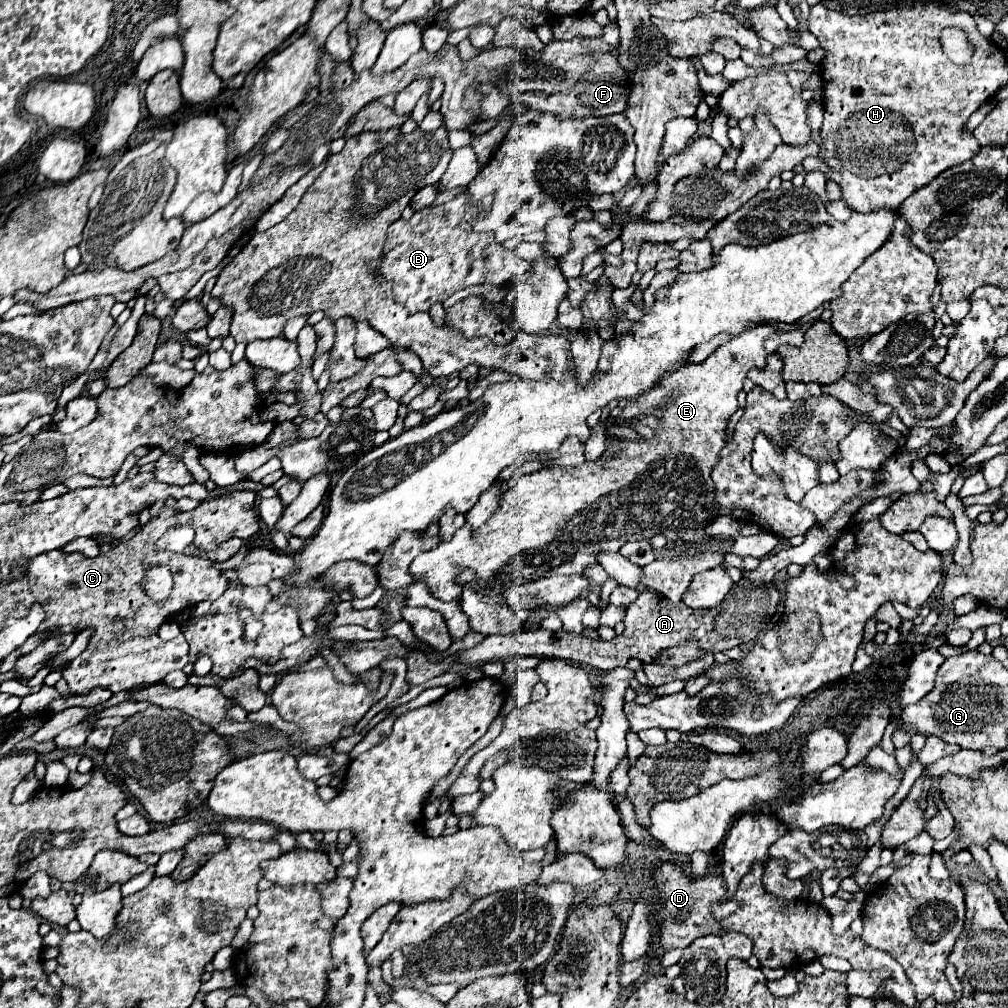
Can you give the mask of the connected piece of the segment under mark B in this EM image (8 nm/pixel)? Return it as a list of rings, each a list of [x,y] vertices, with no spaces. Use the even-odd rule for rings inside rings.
[[[459,195],[443,205],[425,207],[425,209],[417,211],[409,221],[399,219],[387,229],[387,241],[385,241],[385,253],[383,253],[385,259],[381,265],[381,275],[383,275],[383,279],[393,283],[395,301],[403,303],[409,313],[429,311],[429,307],[433,303],[443,303],[449,295],[453,295],[455,291],[465,289],[469,285],[481,285],[481,283],[505,285],[507,281],[513,281],[529,271],[529,263],[519,259],[513,251],[503,249],[495,241],[493,233],[477,235],[471,229],[471,223],[463,221],[465,207],[467,207],[467,195]]]

